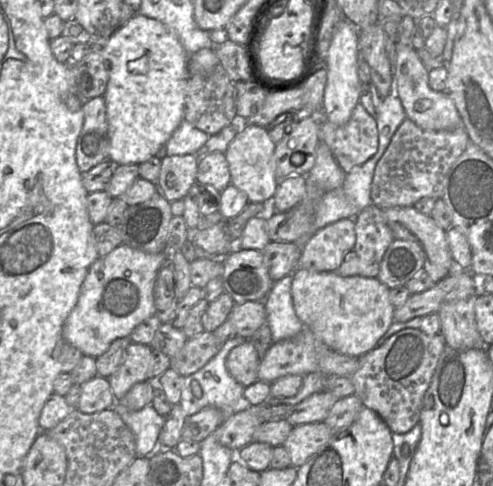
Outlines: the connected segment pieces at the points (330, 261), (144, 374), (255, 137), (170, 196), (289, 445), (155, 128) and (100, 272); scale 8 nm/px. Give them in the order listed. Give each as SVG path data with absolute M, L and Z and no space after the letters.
M355 219L331 223L318 230L303 246L297 269L335 272L355 243Z
M128 345L123 363L107 378L115 401L121 401L134 384L150 379L151 351L150 345Z
M242 125L225 152L229 164L231 184L247 195L251 203L271 203L278 181L274 172L276 144L268 135L266 127Z
M195 154L165 156L162 159L156 183L166 200L183 200L196 183L198 160Z
M325 422L306 423L293 427L293 430L283 443L291 459L291 466L299 468L313 454L315 454L329 439L335 434L335 431L330 428Z
M139 13L120 27L102 50L109 60L109 80L103 95L109 159L118 165L140 165L158 154L184 120L190 55L168 26Z
M121 244L107 255L98 257L89 267L78 301L64 323L65 341L79 349L83 355L97 358L103 355L117 338L129 337L136 326L155 315L153 289L156 274L168 255L166 250L152 254Z

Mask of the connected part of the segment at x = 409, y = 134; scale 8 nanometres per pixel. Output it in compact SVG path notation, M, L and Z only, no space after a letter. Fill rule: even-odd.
M406 118L394 133L386 151L377 162L371 184L371 202L381 209L393 207L413 207L422 198L438 199L442 197L445 178L450 167L465 151L471 142L464 123L463 127L453 130L431 131L418 127L410 119Z

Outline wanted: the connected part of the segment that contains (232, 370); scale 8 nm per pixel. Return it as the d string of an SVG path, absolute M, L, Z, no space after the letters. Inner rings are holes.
M250 340L234 347L227 356L226 368L229 374L246 387L258 380L261 357Z

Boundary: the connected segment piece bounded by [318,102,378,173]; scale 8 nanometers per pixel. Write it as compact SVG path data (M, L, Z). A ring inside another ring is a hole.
M359 102L349 121L342 126L329 122L324 113L320 114L318 138L329 147L344 173L349 173L354 167L364 164L378 149L376 120Z

